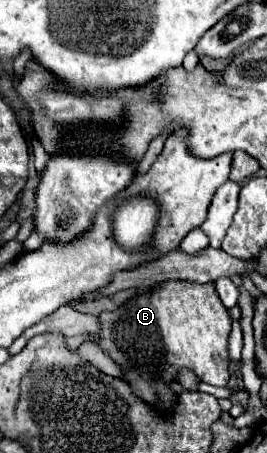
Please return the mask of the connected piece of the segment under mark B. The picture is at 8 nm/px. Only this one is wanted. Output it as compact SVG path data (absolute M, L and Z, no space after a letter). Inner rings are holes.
M169 280L157 286L157 290L149 290L145 294L129 298L125 306L103 312L101 316L101 332L97 336L101 338L97 344L105 348L111 358L125 370L125 380L131 384L133 392L141 396L147 404L151 404L155 410L171 410L175 406L177 396L171 392L169 382L175 380L175 374L181 368L191 368L201 382L213 384L213 386L227 386L229 380L229 354L227 354L227 338L231 330L231 316L227 308L221 304L215 284L187 284L181 280Z

